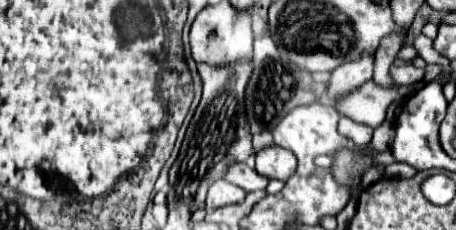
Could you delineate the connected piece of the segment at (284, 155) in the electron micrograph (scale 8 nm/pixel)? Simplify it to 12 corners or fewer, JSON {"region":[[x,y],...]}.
{"region":[[268,146],[256,152],[256,172],[286,182],[296,170],[290,150]]}

